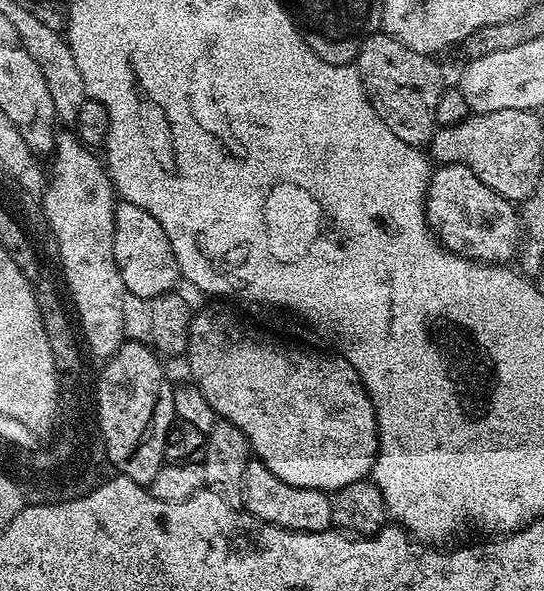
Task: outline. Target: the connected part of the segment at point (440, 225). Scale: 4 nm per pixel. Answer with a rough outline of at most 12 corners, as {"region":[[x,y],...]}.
{"region":[[439,164],[427,220],[446,250],[507,264],[521,246],[508,198]]}

